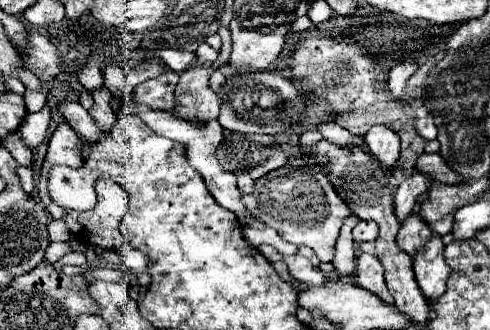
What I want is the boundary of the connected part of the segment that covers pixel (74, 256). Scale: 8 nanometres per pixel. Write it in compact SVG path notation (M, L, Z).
M71 252L63 256L59 261L55 262L53 266L55 267L55 269L57 269L57 271L61 271L64 265L82 266L85 262L85 252Z

